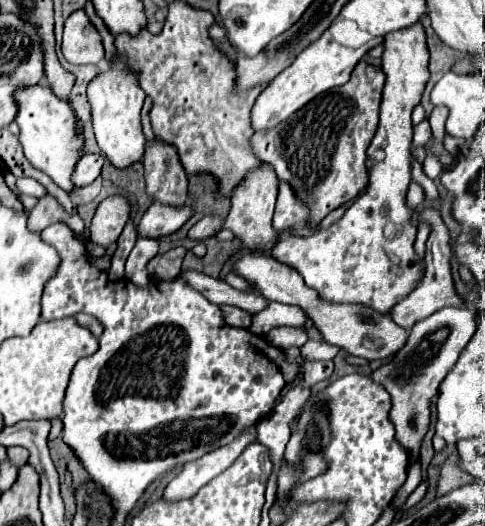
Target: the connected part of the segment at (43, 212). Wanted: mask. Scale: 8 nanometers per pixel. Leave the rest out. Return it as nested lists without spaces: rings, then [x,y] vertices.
[[[50,193],[42,195],[36,203],[36,207],[30,211],[30,229],[32,231],[42,231],[46,229],[48,225],[52,223],[66,223],[74,233],[78,235],[84,235],[84,223],[78,215],[72,215],[72,213],[66,213],[64,207],[58,203],[58,199]]]

